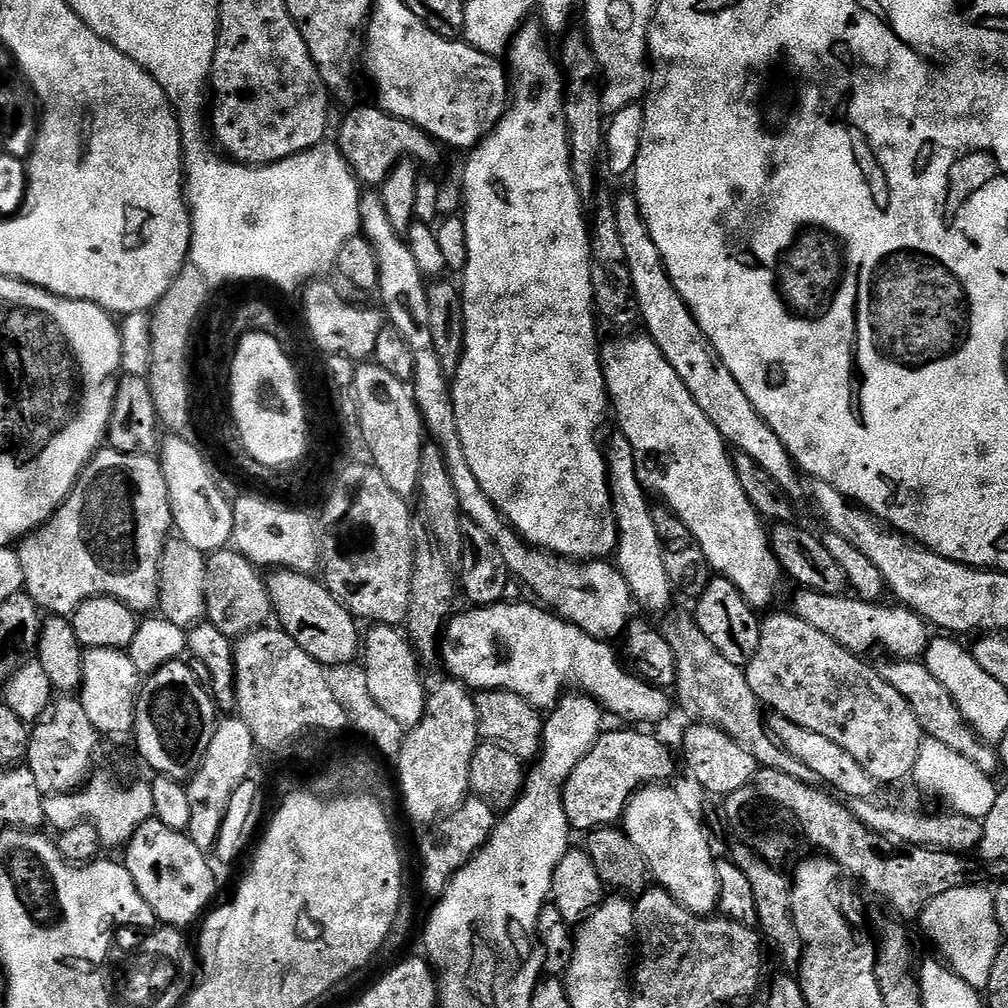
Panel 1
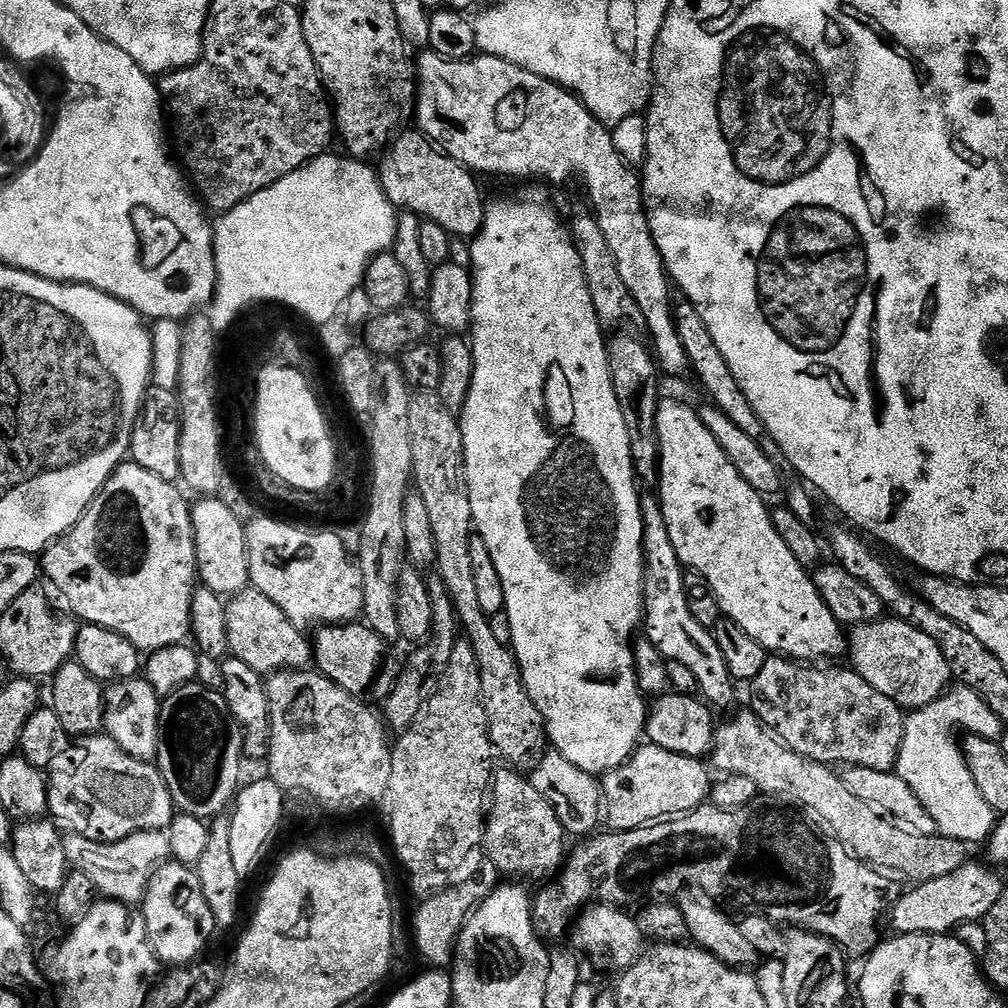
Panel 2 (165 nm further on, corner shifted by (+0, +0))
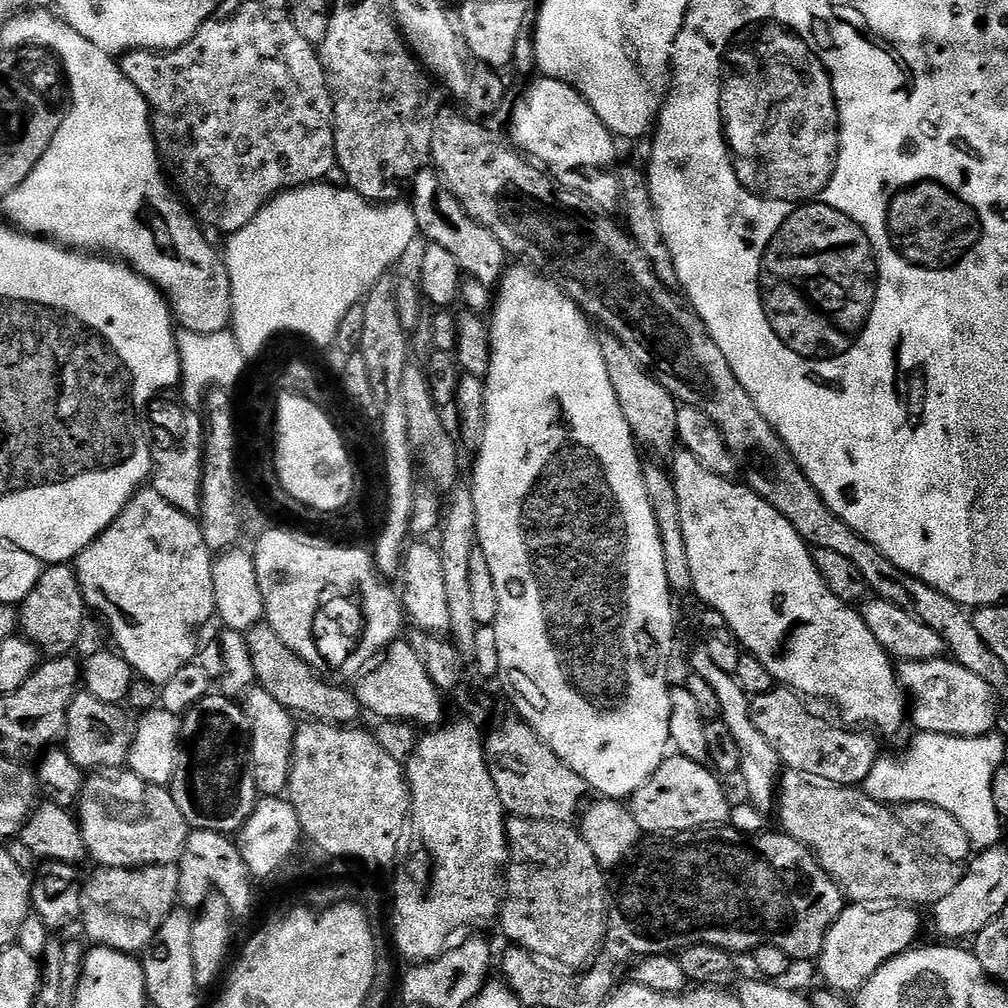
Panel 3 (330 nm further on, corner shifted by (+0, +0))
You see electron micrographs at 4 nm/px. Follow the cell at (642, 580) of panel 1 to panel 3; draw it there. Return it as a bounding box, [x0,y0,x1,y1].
[691,650,782,814]

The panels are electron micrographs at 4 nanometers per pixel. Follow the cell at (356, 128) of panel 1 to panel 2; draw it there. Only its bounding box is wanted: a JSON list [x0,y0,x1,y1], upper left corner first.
[378,130,486,238]

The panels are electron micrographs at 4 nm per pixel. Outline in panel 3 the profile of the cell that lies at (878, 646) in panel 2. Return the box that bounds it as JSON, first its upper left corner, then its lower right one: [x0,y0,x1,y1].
[895,660,997,736]

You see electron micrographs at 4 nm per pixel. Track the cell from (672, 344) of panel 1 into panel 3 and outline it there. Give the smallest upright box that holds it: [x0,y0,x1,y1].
[508,79,620,214]

